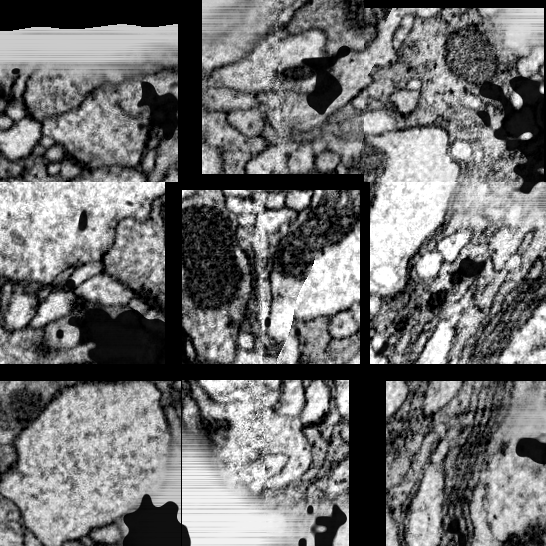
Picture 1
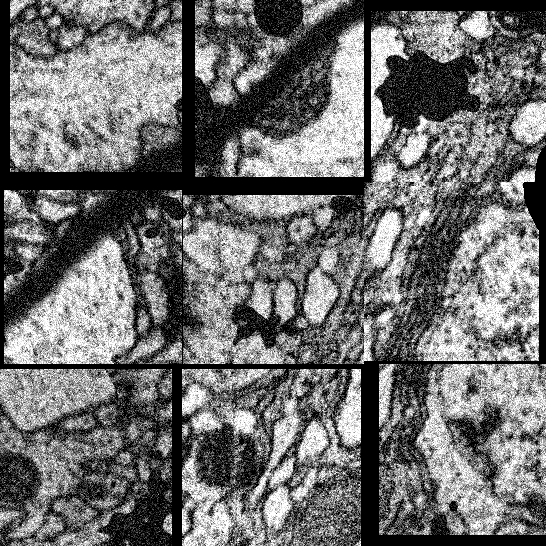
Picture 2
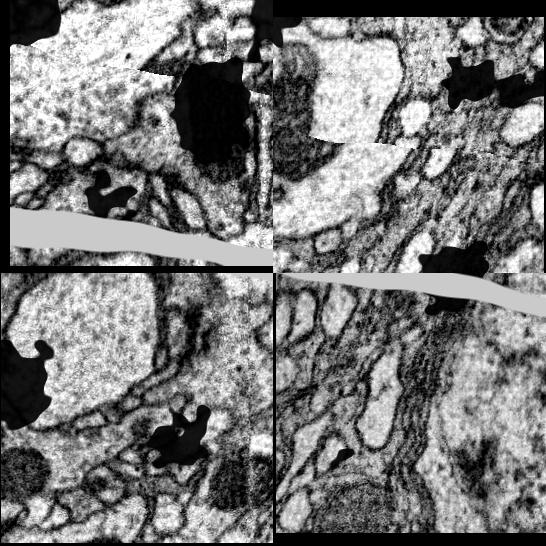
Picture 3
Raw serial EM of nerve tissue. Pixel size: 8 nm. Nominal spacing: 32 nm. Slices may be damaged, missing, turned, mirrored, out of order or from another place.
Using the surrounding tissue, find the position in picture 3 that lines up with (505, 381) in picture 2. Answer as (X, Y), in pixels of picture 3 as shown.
(502, 409)

